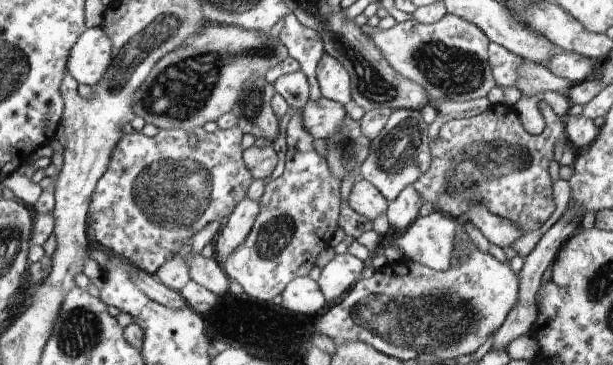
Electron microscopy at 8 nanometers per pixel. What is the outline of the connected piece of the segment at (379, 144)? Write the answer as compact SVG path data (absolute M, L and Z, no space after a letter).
M398 109L389 116L383 131L372 139L369 155L360 171L363 179L375 185L388 202L395 201L407 185L427 171L431 161L428 129L420 110Z

